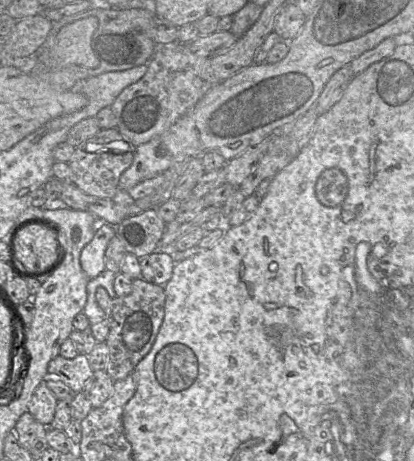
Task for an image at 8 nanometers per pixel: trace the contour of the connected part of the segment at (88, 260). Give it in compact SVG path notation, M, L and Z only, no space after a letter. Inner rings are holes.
M99 220L99 228L80 255L82 270L89 280L105 271L105 251L110 240L115 237L115 227Z

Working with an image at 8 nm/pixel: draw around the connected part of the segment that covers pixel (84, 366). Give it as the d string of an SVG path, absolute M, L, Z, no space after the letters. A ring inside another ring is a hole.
M78 354L71 359L58 355L48 365L48 376L60 378L73 393L83 391L93 371L89 364L88 355L85 354Z

